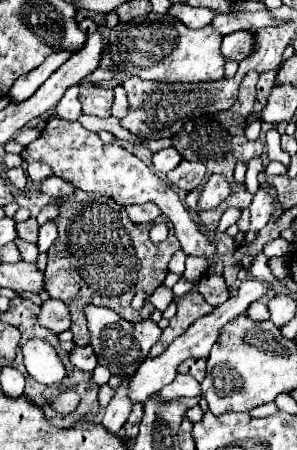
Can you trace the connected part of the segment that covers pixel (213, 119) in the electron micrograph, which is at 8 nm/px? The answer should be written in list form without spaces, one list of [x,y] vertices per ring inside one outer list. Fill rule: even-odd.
[[[245,75],[245,79],[241,81],[239,97],[237,97],[237,101],[235,101],[235,105],[233,105],[231,109],[219,111],[219,113],[213,113],[213,115],[203,115],[203,117],[197,117],[197,119],[193,119],[193,121],[187,121],[187,125],[183,125],[183,129],[181,129],[175,137],[171,137],[173,147],[181,153],[183,159],[187,159],[187,161],[199,161],[199,163],[203,163],[203,165],[207,167],[205,181],[207,181],[213,173],[221,173],[221,175],[225,175],[227,183],[231,185],[231,195],[229,195],[217,209],[213,209],[213,211],[203,211],[203,209],[199,207],[197,201],[199,201],[201,187],[197,187],[197,189],[193,189],[193,191],[187,193],[185,203],[187,203],[189,209],[193,209],[193,211],[199,215],[199,219],[201,219],[203,227],[207,229],[207,233],[213,233],[213,231],[215,231],[215,227],[217,227],[217,223],[219,223],[223,211],[227,211],[227,209],[231,209],[231,207],[247,209],[247,207],[251,205],[251,199],[253,199],[253,197],[247,193],[245,185],[235,183],[235,179],[233,179],[233,169],[235,169],[235,163],[237,163],[237,161],[249,163],[251,159],[261,157],[261,153],[263,153],[263,143],[261,143],[261,141],[249,141],[249,139],[243,135],[243,131],[245,131],[245,117],[253,111],[253,103],[255,103],[255,85],[257,85],[257,79],[259,79],[259,75]]]

